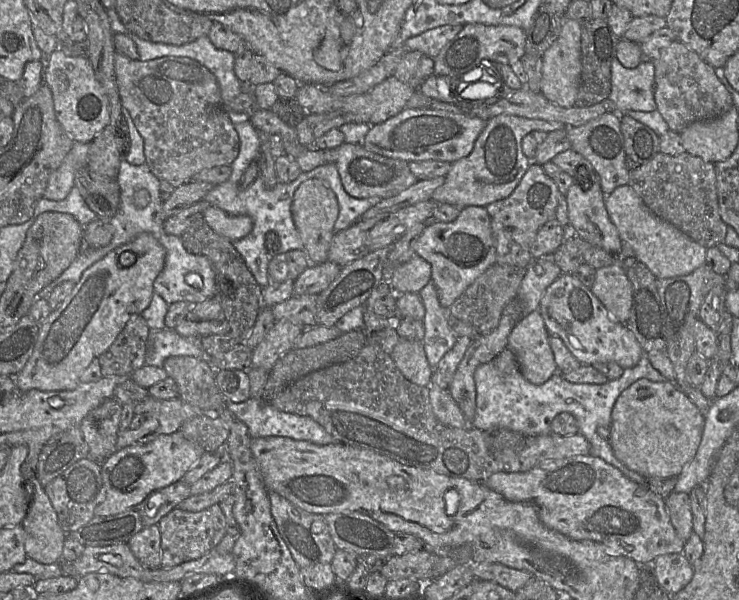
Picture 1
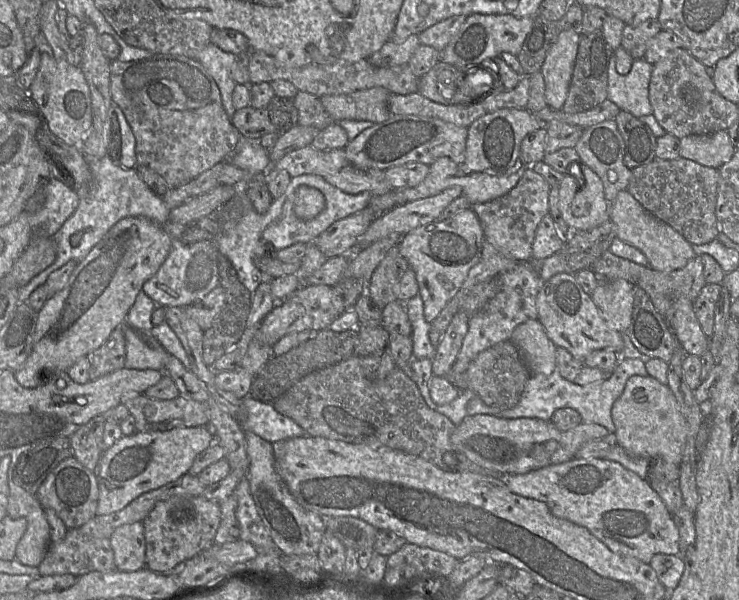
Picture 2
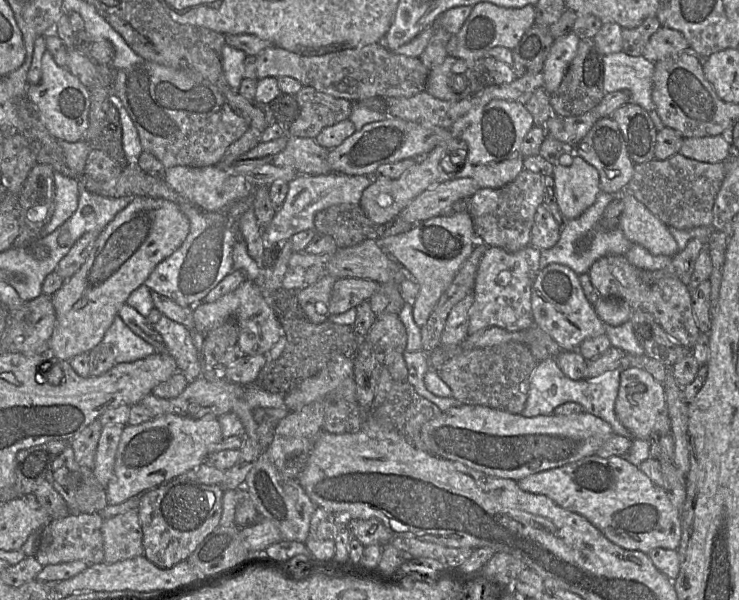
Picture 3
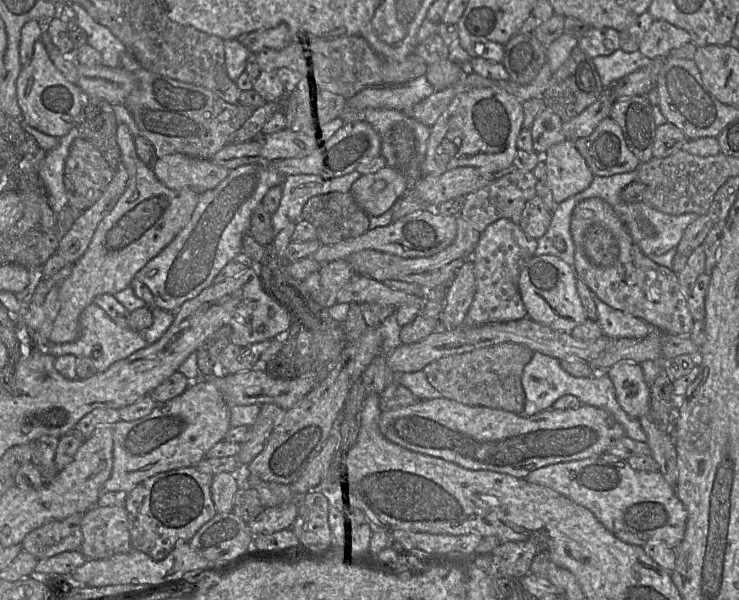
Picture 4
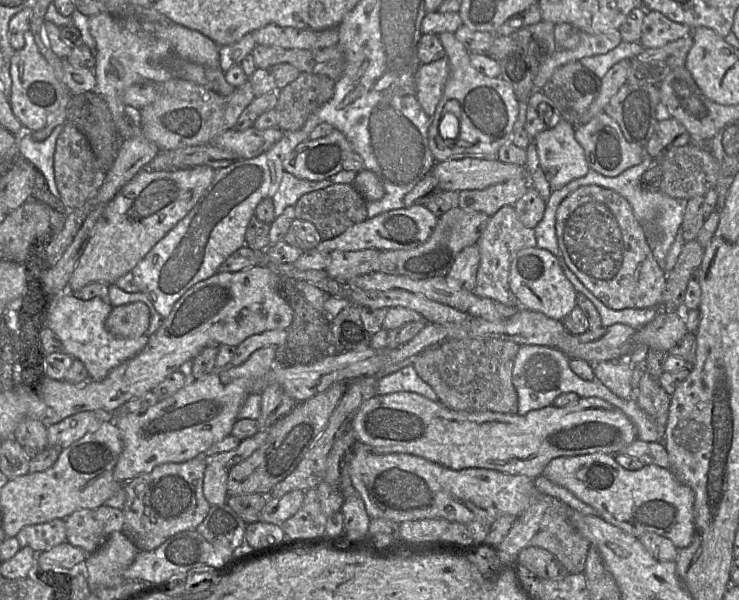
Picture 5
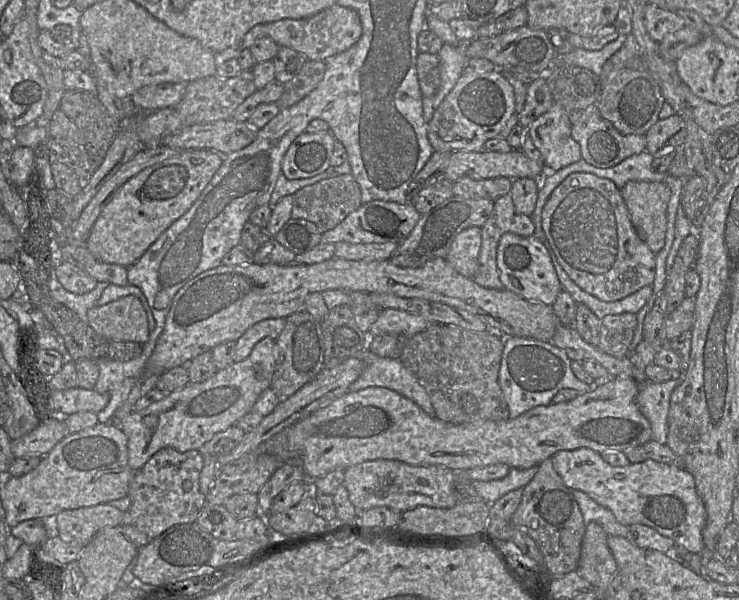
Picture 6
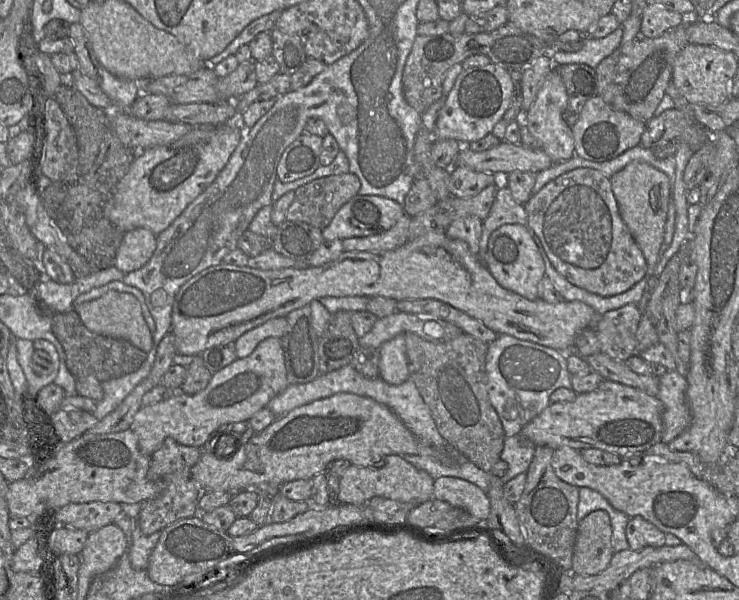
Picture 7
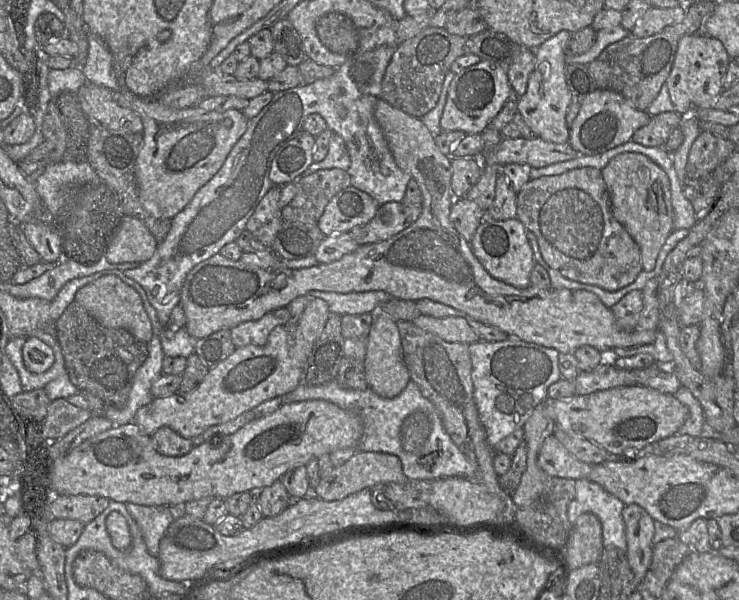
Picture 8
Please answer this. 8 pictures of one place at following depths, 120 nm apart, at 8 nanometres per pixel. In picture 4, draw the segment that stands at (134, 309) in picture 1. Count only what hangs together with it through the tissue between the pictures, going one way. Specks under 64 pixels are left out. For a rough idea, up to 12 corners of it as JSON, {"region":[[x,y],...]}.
{"region":[[117,125],[129,176],[60,286],[50,343],[77,340],[83,310],[129,287],[200,197],[173,190]]}

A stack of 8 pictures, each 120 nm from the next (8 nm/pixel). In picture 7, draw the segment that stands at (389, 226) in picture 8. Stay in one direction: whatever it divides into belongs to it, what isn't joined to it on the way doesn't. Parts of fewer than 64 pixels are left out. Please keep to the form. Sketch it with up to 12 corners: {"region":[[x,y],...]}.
{"region":[[411,217],[389,230],[342,240],[344,252],[383,252],[408,241]]}

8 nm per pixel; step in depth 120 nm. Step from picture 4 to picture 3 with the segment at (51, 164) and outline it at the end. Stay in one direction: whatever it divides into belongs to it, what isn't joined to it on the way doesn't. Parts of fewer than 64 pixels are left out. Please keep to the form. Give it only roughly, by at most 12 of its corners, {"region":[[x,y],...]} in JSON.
{"region":[[54,170],[54,211],[40,238],[78,206],[78,181]]}

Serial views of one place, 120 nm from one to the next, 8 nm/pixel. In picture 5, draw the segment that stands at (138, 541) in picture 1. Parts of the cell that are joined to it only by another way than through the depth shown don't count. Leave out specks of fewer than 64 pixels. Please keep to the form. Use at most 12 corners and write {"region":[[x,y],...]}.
{"region":[[101,505],[65,518],[66,542],[95,552],[115,531],[123,511]]}

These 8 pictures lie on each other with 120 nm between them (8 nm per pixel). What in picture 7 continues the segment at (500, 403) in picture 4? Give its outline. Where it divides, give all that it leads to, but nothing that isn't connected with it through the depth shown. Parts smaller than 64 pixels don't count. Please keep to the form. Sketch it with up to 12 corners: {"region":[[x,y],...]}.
{"region":[[404,336],[409,379],[456,455],[491,473],[505,434],[488,343]]}

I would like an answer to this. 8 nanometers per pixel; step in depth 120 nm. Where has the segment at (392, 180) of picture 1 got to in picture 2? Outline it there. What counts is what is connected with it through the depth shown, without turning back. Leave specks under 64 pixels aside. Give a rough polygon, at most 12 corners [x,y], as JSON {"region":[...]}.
{"region":[[309,145],[272,165],[321,176],[347,194],[384,195],[385,170],[359,168],[344,148]]}

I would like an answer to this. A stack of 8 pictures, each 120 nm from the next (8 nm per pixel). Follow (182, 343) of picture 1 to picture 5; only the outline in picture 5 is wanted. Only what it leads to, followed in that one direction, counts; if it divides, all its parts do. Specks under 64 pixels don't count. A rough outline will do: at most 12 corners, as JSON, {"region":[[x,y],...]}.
{"region":[[68,291],[46,319],[62,352],[84,363],[90,380],[142,351],[145,334],[111,334],[113,306]]}

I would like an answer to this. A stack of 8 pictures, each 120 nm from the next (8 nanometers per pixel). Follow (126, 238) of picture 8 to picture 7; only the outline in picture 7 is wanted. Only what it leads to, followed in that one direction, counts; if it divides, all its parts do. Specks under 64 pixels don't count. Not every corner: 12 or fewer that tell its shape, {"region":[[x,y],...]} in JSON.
{"region":[[147,228],[124,232],[114,267],[123,273],[152,257],[157,235]]}

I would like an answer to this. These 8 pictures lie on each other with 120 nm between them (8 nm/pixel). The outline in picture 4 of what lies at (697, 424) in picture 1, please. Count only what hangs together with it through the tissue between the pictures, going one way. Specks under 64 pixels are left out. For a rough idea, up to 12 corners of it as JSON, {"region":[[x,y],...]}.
{"region":[[639,363],[606,373],[630,417],[650,413],[650,386]]}

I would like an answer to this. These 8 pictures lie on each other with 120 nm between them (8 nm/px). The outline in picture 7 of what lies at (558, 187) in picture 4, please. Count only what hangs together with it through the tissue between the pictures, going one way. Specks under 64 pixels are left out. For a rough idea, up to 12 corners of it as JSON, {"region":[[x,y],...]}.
{"region":[[553,68],[522,115],[554,164],[575,156],[568,95]]}

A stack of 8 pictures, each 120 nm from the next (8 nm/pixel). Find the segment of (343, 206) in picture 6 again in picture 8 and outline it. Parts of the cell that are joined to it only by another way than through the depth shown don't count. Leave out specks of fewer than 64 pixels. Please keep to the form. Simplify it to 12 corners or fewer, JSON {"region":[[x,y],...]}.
{"region":[[338,168],[300,178],[283,221],[316,224],[329,201],[351,186]]}

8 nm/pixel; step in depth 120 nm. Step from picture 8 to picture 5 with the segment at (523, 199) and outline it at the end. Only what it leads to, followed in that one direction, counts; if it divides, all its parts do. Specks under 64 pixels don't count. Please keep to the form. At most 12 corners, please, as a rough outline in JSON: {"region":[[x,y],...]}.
{"region":[[577,188],[555,232],[607,307],[662,308],[667,273],[620,194]]}

